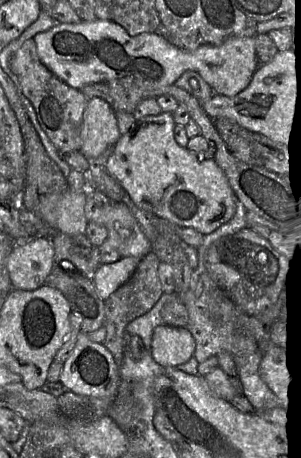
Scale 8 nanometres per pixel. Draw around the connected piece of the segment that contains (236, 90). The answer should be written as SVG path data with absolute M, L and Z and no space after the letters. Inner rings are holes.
M108 20L60 23L33 37L40 61L61 81L80 90L91 83L108 83L126 76L143 79L155 85L174 84L186 71L195 71L207 82L215 93L236 96L247 88L259 68L254 37L230 37L219 46L204 45L195 51L185 51L170 44L159 33L143 33L130 36L121 25Z

